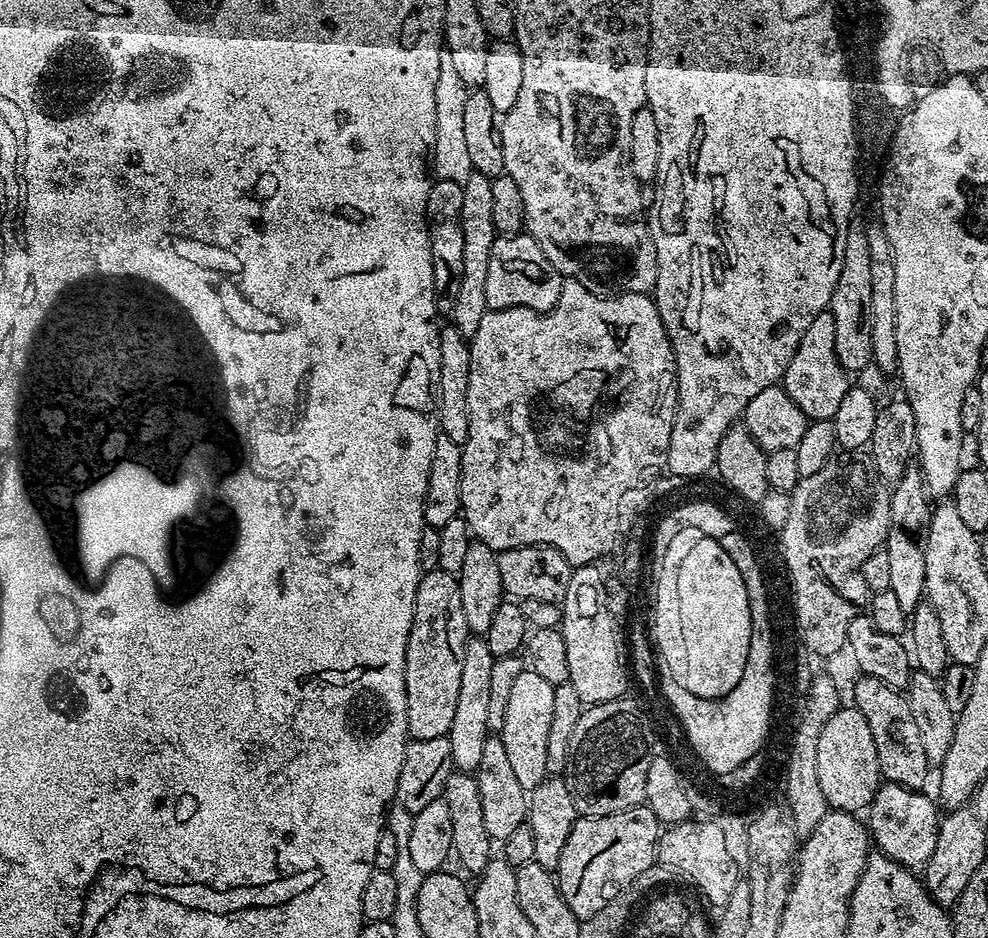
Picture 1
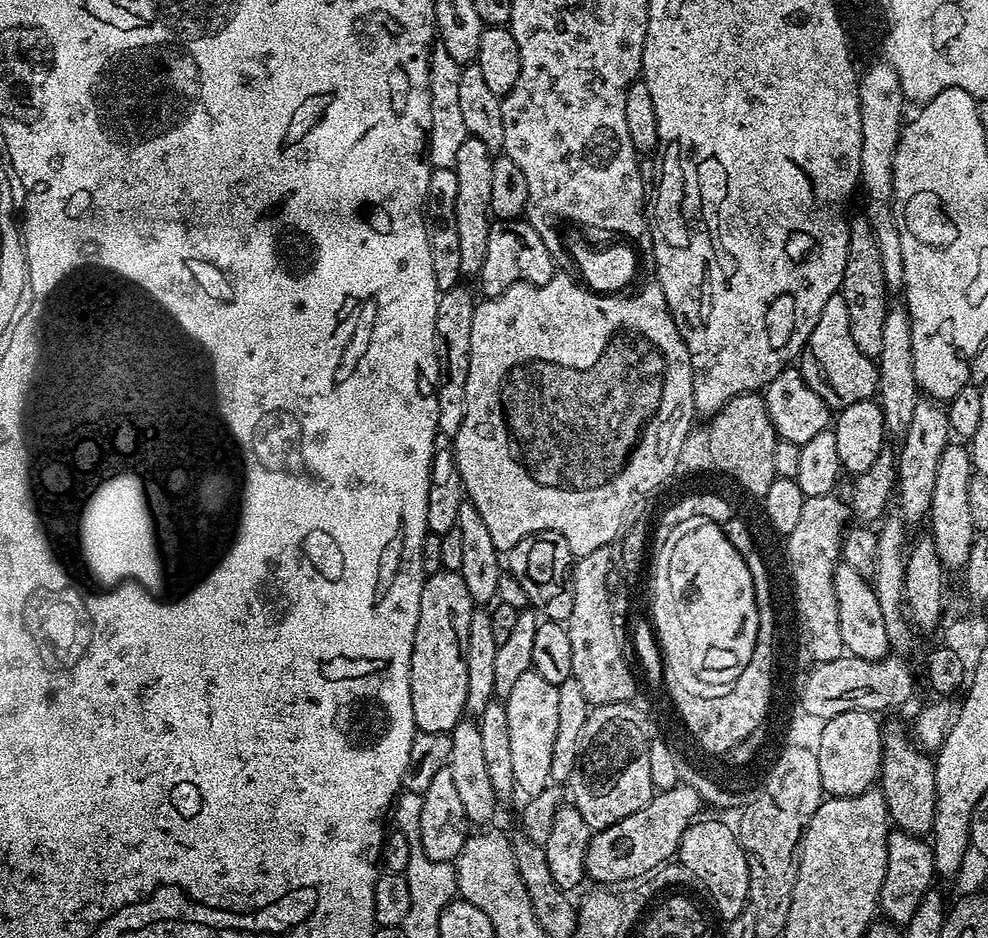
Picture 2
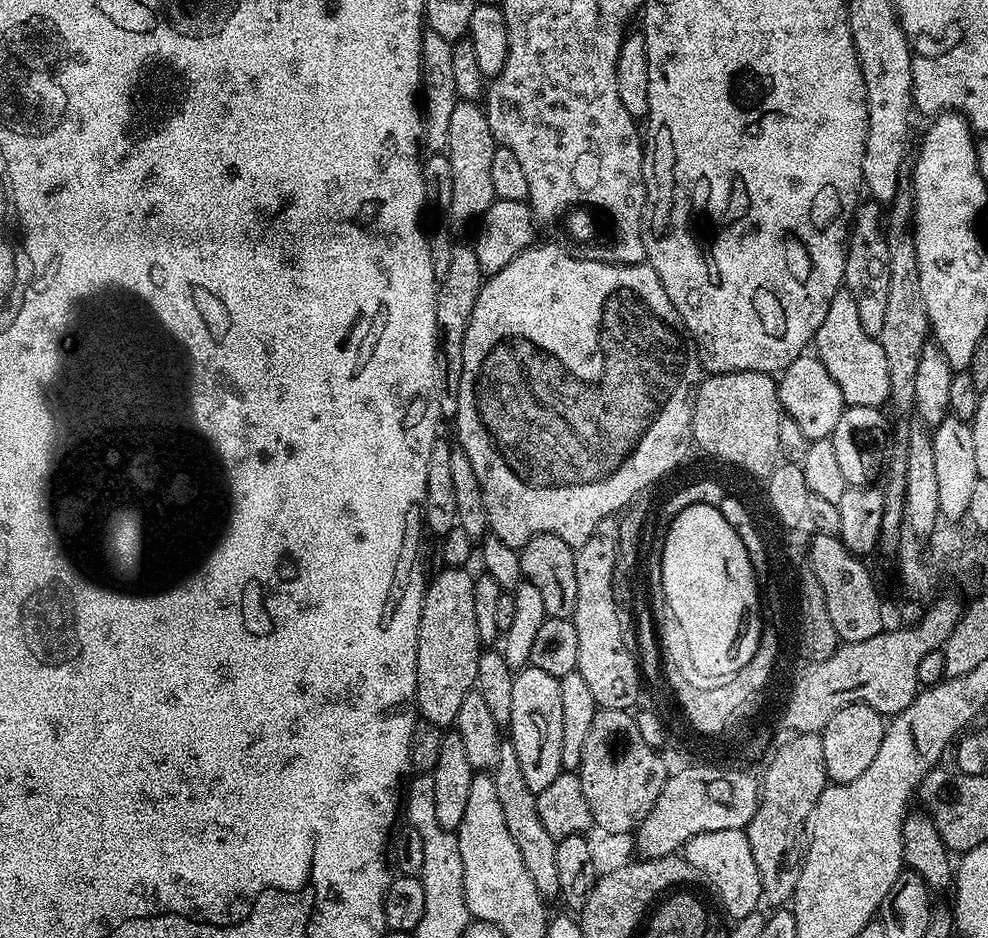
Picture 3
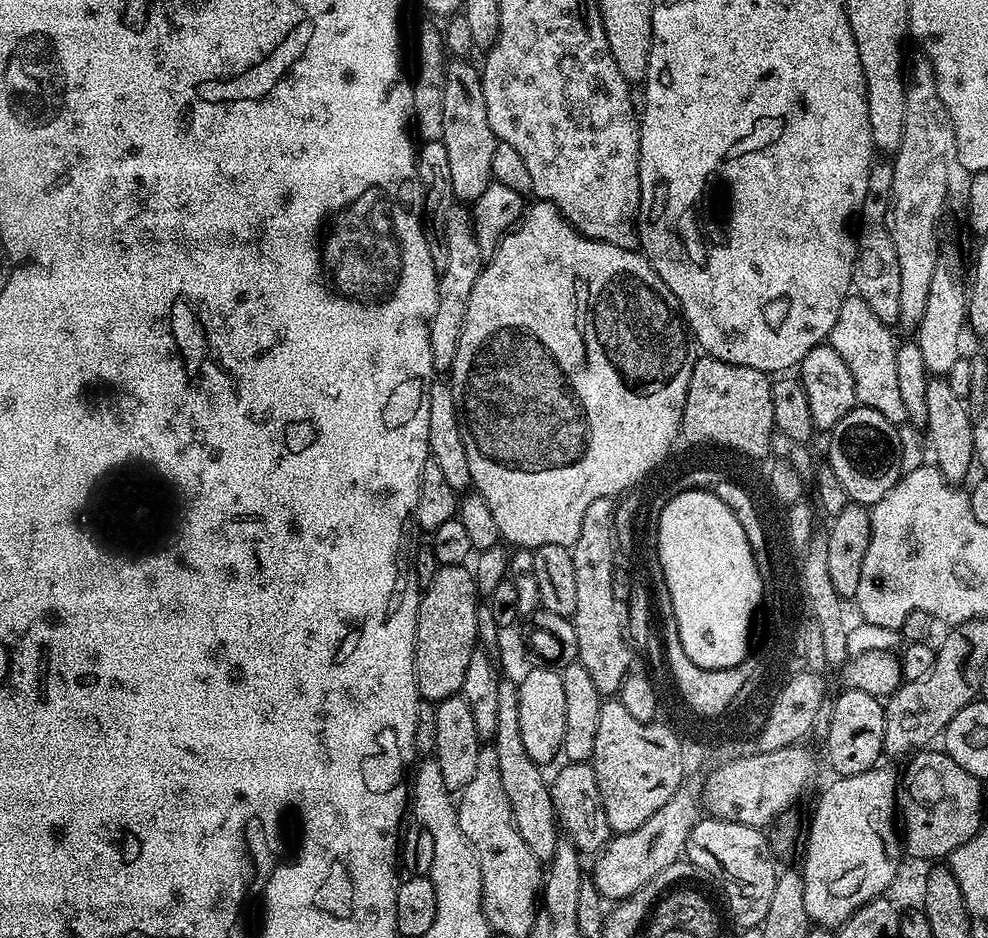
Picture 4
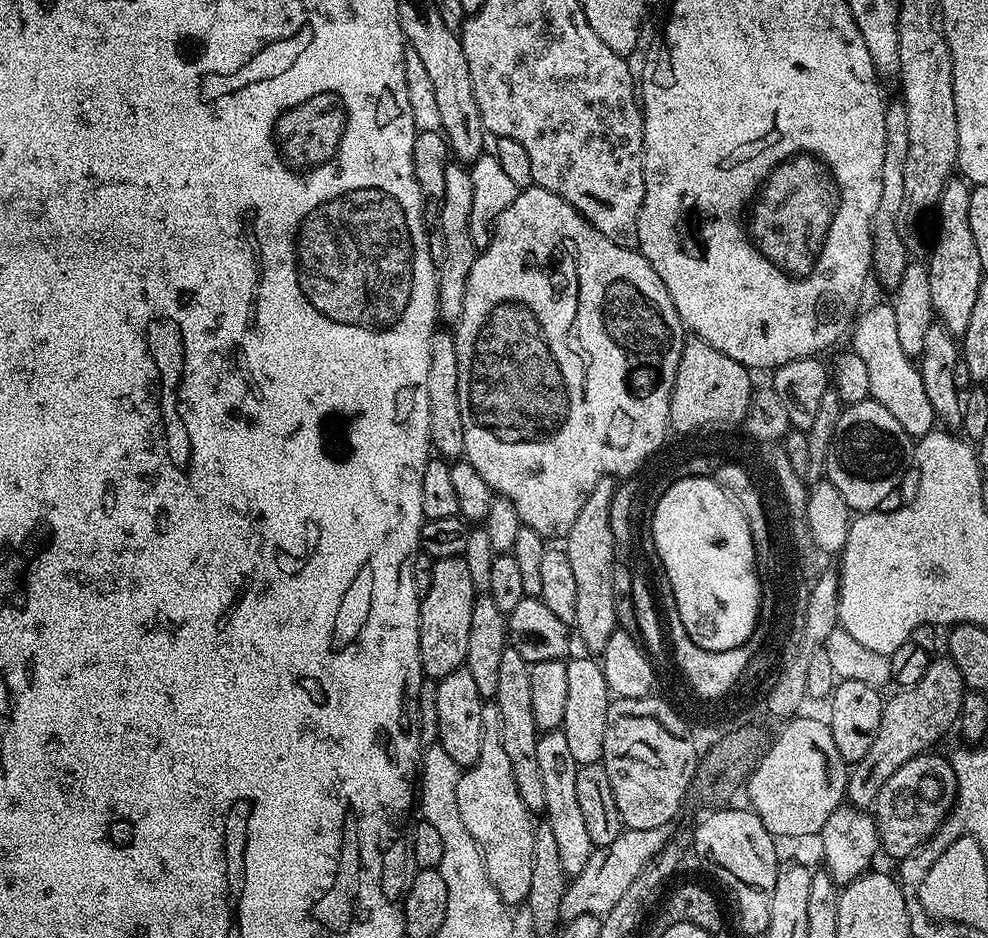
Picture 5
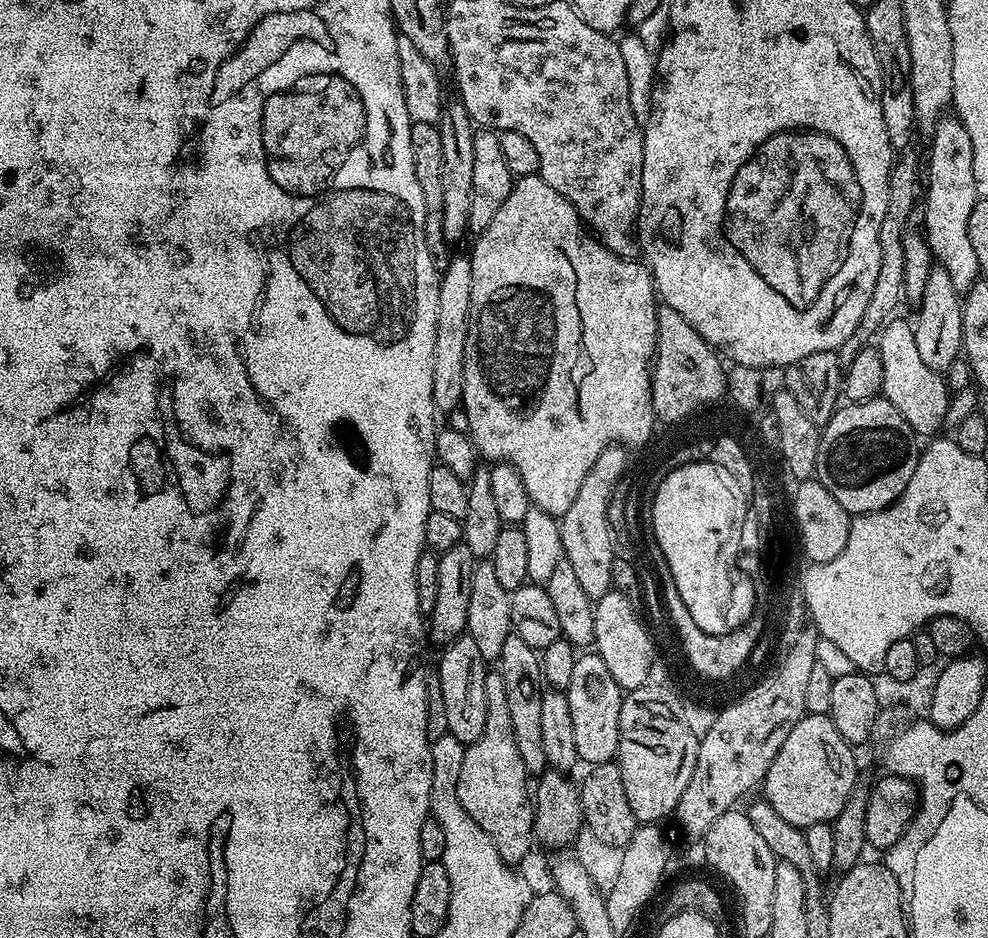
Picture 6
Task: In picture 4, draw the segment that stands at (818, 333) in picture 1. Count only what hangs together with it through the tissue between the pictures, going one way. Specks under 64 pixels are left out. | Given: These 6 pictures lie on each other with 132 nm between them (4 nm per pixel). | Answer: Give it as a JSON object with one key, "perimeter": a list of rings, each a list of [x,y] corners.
{"perimeter":[[[849,294],[842,302],[842,310],[838,310],[838,322],[834,322],[830,343],[834,350],[838,350],[842,362],[850,366],[857,401],[865,408],[878,410],[892,424],[900,426],[907,421],[908,414],[906,402],[902,402],[902,393],[898,390],[898,344],[892,341],[892,332],[889,325],[878,322],[874,310],[870,310],[860,296]]]}

